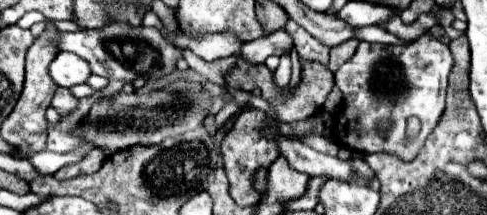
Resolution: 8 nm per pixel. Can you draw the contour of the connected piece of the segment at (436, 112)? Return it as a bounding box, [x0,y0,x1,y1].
[335,33,453,161]

